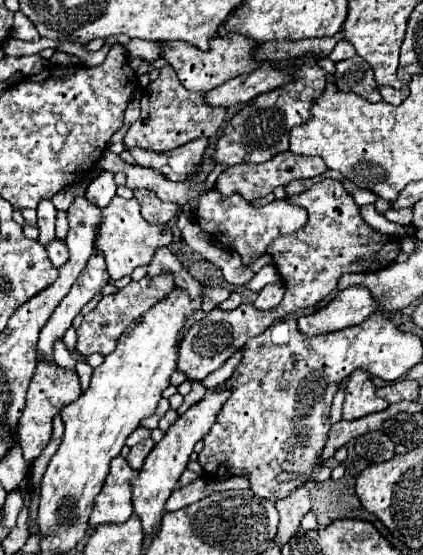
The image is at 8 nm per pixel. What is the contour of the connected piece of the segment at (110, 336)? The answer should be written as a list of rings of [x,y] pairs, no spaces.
[[[162,274],[162,276],[154,276],[154,278],[144,276],[140,282],[130,282],[126,288],[118,290],[116,294],[102,296],[98,306],[90,314],[84,316],[82,326],[76,330],[76,336],[78,336],[76,350],[84,356],[90,356],[94,352],[100,352],[102,356],[110,354],[116,348],[116,342],[122,336],[122,332],[132,322],[136,322],[140,316],[144,316],[154,304],[164,300],[174,288],[176,288],[176,284],[174,284],[170,274]]]

